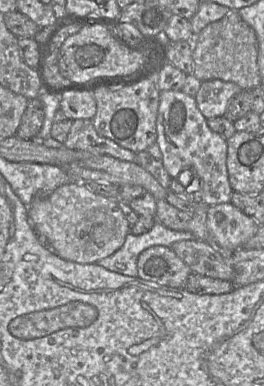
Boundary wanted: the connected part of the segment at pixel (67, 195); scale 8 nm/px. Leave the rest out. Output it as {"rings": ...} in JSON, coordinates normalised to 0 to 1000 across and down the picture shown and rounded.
{"rings":[[[265,472],[189,503],[140,508],[106,536],[106,565],[152,619],[223,666],[307,684],[345,684],[420,663],[451,648],[492,604],[492,580],[436,516],[345,495],[330,472]]]}

